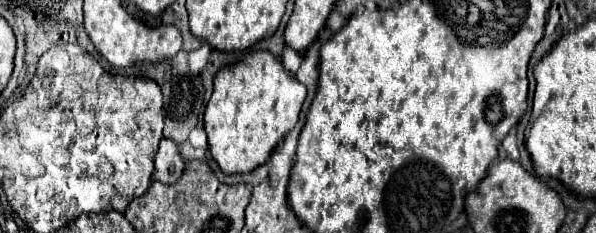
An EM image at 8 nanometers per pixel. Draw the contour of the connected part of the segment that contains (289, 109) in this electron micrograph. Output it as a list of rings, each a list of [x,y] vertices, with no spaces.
[[[253,51],[239,63],[219,69],[203,121],[209,153],[223,173],[249,173],[269,159],[275,145],[295,127],[307,89],[269,51]]]

